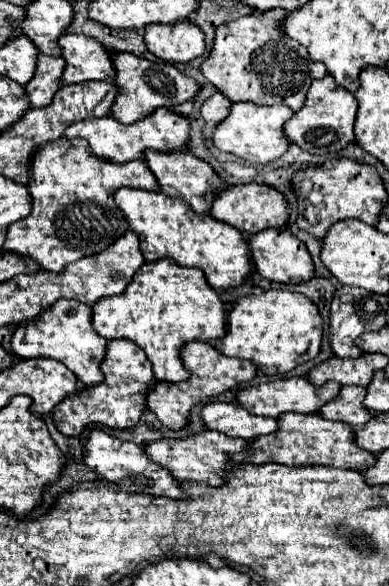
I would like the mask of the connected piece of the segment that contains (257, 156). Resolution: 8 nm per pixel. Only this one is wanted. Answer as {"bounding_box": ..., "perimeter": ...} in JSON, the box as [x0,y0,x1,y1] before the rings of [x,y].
{"bounding_box":[212,102,294,164],"perimeter":[[[236,102],[230,106],[228,116],[214,128],[212,142],[218,150],[236,154],[238,158],[242,158],[244,162],[250,162],[250,164],[272,162],[272,160],[280,158],[290,144],[282,132],[282,126],[292,114],[294,112],[282,104],[258,106],[258,104],[248,104],[248,102]]]}

